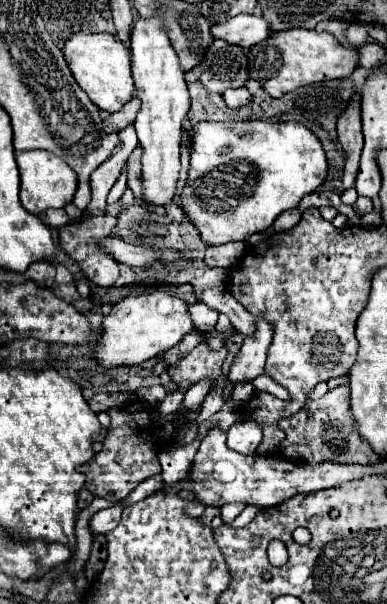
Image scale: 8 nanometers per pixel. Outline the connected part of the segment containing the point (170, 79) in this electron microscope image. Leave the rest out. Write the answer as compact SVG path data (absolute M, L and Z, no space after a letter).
M138 18L132 30L132 76L142 108L136 116L136 134L144 150L142 154L142 194L144 202L152 206L168 206L176 196L176 182L180 172L180 138L182 122L190 110L190 96L180 68L178 56L162 28L162 18Z

